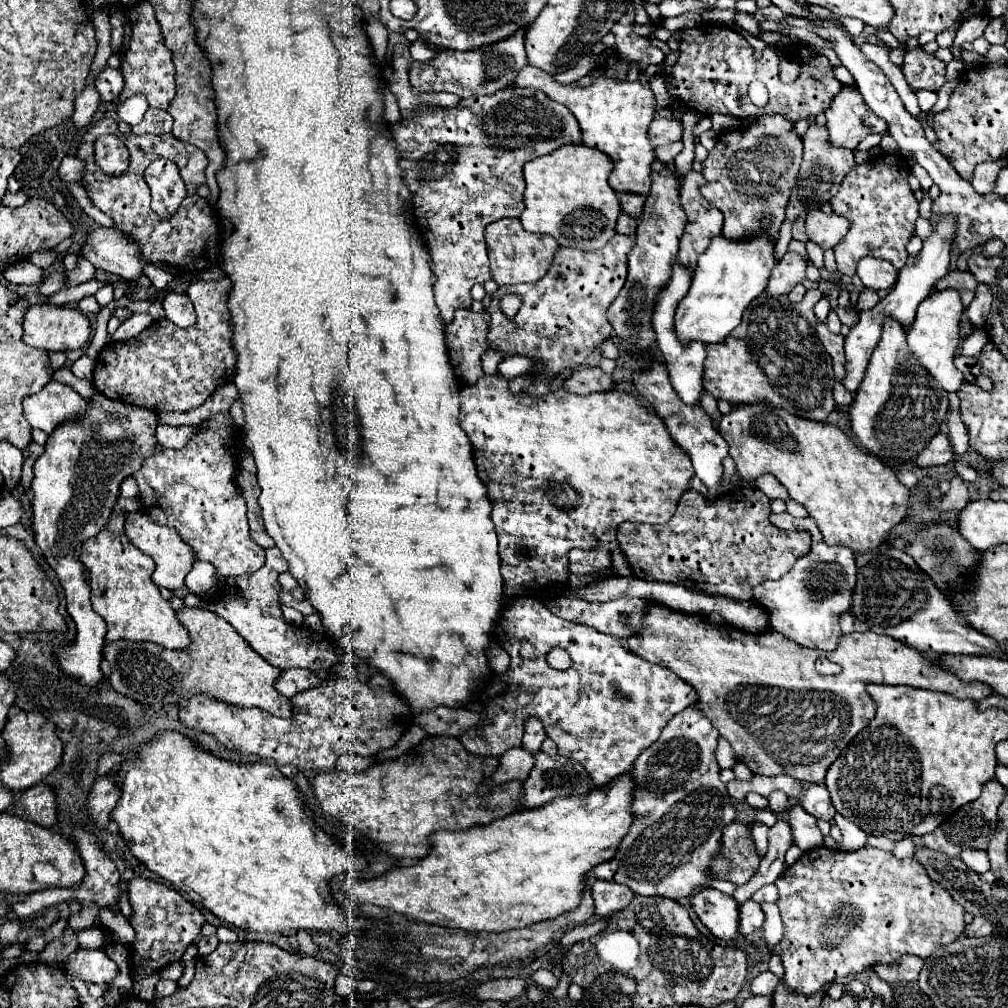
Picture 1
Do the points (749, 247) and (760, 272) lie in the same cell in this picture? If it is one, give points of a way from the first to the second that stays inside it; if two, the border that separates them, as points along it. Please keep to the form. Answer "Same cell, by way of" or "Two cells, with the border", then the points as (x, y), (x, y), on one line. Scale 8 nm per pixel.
Same cell, by way of (750, 260)

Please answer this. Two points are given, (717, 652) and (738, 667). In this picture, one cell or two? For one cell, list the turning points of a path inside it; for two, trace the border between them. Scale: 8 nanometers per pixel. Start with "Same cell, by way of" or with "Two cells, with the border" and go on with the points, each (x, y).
Same cell, by way of (727, 660)

